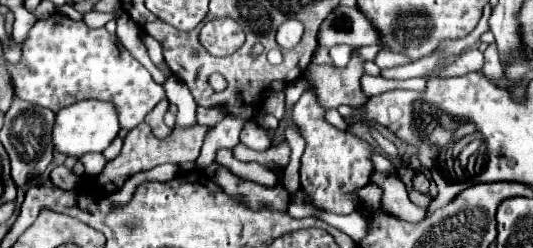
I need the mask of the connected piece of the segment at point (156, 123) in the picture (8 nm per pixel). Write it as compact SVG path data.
M163 100L163 102L157 104L157 106L149 112L149 116L145 118L145 122L151 126L151 130L153 130L153 134L155 134L157 138L165 138L165 136L171 134L171 128L167 128L165 122L163 122L163 114L167 112L167 108L169 108L169 102Z

